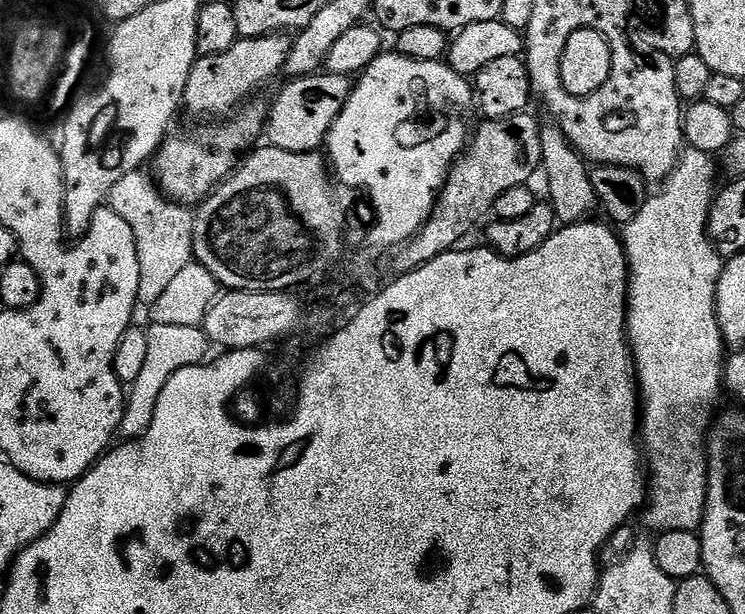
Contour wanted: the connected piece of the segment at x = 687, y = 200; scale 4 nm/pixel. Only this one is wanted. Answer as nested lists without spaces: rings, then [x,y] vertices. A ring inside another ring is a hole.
[[[685,147],[680,153],[680,161],[676,163],[675,170],[657,187],[660,188],[657,192],[655,189],[649,195],[642,210],[638,210],[638,214],[634,214],[634,218],[629,224],[623,225],[622,228],[624,253],[628,259],[628,346],[632,350],[634,376],[638,381],[638,391],[642,401],[642,444],[646,449],[646,468],[650,473],[650,499],[643,512],[645,511],[645,522],[653,528],[653,533],[656,534],[661,532],[696,532],[704,520],[704,507],[708,501],[708,461],[705,449],[702,447],[702,434],[709,431],[710,417],[713,415],[712,407],[715,406],[720,392],[722,396],[724,365],[726,363],[726,345],[720,333],[718,314],[716,313],[716,291],[726,260],[716,249],[712,239],[708,237],[707,229],[708,215],[714,203],[712,183],[716,180],[716,168],[718,172],[717,161],[715,164],[712,160],[715,159],[707,152]]]

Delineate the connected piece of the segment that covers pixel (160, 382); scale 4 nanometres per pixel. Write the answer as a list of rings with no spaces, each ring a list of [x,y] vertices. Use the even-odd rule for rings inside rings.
[[[152,324],[147,329],[147,359],[138,378],[130,383],[126,392],[126,403],[124,405],[124,417],[120,423],[119,435],[124,440],[134,440],[141,436],[154,422],[154,406],[158,406],[158,398],[162,395],[162,389],[166,382],[178,374],[186,366],[205,363],[209,359],[210,341],[204,333],[203,327],[194,326],[162,326]]]

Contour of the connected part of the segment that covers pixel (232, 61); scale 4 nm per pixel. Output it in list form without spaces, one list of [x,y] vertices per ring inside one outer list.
[[[288,34],[241,38],[226,54],[199,57],[190,70],[190,82],[186,82],[183,102],[186,112],[188,108],[190,115],[204,116],[200,118],[224,118],[235,113],[251,97],[248,96],[251,92],[285,71],[293,43],[293,37]]]

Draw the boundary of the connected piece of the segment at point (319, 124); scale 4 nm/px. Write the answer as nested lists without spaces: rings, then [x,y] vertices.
[[[313,74],[297,76],[287,82],[266,112],[267,143],[278,150],[315,152],[327,141],[328,132],[353,90],[353,81],[347,76]]]

